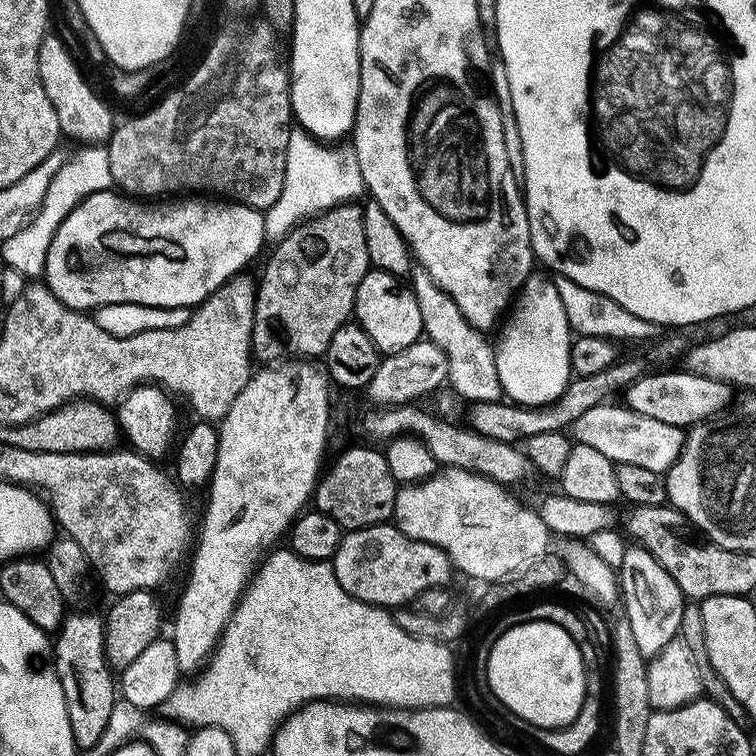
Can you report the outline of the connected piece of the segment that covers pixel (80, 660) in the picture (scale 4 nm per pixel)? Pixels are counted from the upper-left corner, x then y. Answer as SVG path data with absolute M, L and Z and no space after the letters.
M84 610L75 616L75 614L69 615L65 619L64 624L60 627L58 635L54 640L54 667L56 669L56 676L60 679L60 685L62 686L62 694L66 694L66 714L70 714L70 730L74 730L74 742L77 749L84 750L84 748L96 748L104 740L104 735L109 735L110 729L113 727L116 718L116 702L118 699L118 680L114 675L114 670L108 664L106 658L106 634L104 633L105 617L91 616L91 611Z

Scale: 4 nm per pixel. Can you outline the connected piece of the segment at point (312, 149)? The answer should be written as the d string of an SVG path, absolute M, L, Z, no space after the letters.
M293 129L286 160L286 185L279 201L265 213L267 234L271 241L279 242L300 224L365 195L362 170L355 151L349 147L338 148L324 145L304 129Z

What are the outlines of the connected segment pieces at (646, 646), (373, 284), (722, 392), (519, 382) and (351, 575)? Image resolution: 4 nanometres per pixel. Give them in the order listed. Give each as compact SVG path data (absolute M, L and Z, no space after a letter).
M639 546L629 547L626 558L622 558L618 575L622 608L628 611L626 622L634 634L634 642L638 642L638 650L642 650L644 659L651 662L679 637L686 598L678 582L666 574L658 558Z
M369 271L358 290L354 320L363 326L370 338L374 338L378 350L385 357L398 355L420 342L424 336L422 310L415 292L401 277L391 276L388 272Z
M681 370L654 376L645 375L627 390L624 399L626 398L625 403L630 410L642 414L643 417L688 430L721 415L731 405L734 398L732 394L734 392L729 384L718 383L713 379Z
M533 274L514 304L514 311L507 321L508 329L504 332L504 341L496 348L498 362L498 378L504 387L504 395L513 405L522 408L545 408L559 402L566 394L572 375L572 341L574 333L570 326L570 318L566 318L566 306L562 306L562 297L558 295L558 286L551 275Z
M392 522L347 533L330 563L346 594L350 594L358 602L373 604L375 608L385 610L397 610L396 608L402 607L403 604L415 605L422 594L435 588L447 589L452 576L454 577L452 559L441 548L435 548L426 542L418 542L410 538Z

